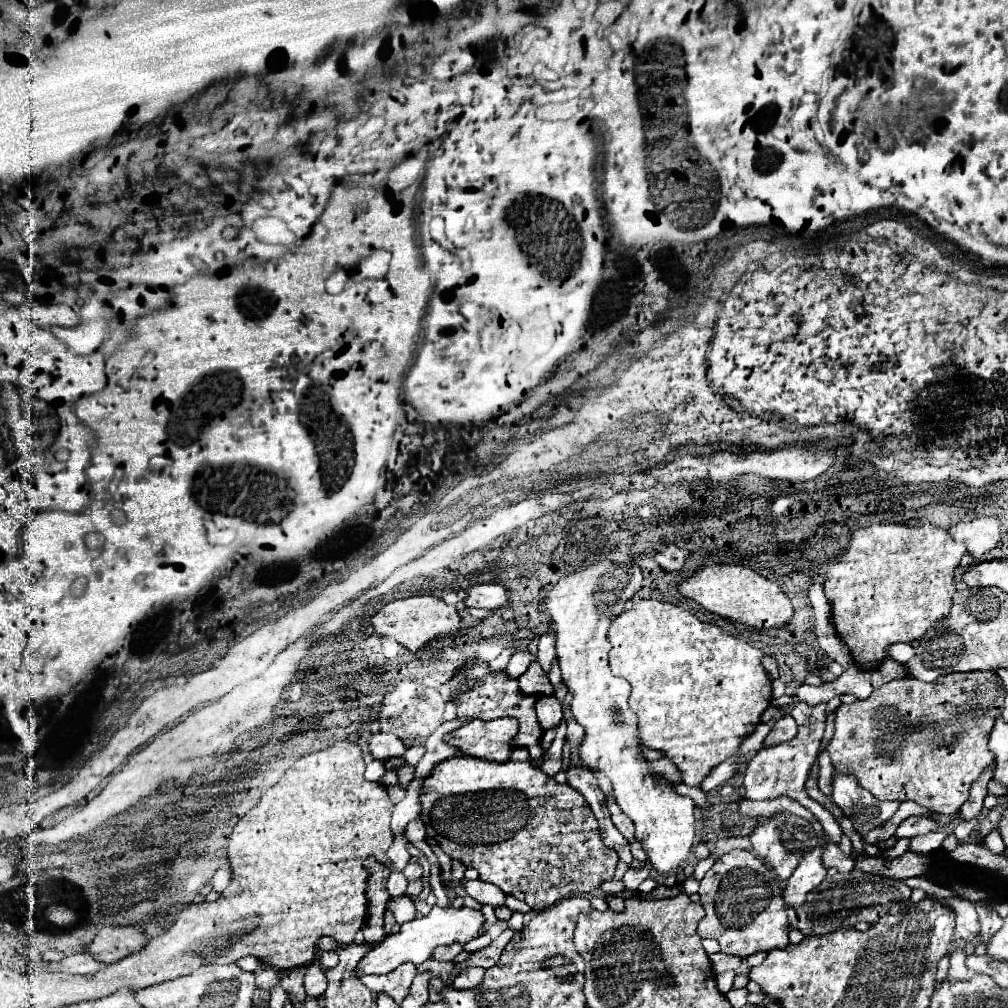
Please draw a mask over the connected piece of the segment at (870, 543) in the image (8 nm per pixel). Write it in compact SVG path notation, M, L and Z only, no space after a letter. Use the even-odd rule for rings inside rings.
M869 525L857 529L851 537L849 549L839 559L839 563L829 569L823 585L825 595L831 601L833 625L839 637L847 643L855 663L863 667L875 667L887 659L887 649L893 643L911 643L921 639L933 623L945 619L955 593L953 571L965 553L967 547L963 543L953 541L947 529L935 525Z

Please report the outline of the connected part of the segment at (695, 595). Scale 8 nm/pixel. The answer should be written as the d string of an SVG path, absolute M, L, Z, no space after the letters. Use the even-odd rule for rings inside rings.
M709 565L703 567L701 571L693 573L691 577L683 579L679 583L679 593L687 599L697 601L703 609L727 617L731 621L757 627L757 629L773 629L785 625L791 615L793 607L789 597L769 579L761 577L749 567L739 567L739 565Z

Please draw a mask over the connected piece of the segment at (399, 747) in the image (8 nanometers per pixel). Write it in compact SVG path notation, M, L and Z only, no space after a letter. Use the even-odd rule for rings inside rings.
M375 733L369 739L369 753L373 759L389 759L389 757L403 757L407 747L389 733Z

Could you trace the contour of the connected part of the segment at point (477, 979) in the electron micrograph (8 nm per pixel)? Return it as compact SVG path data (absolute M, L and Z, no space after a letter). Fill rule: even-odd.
M467 967L455 975L453 987L455 989L473 989L481 983L483 975L485 975L485 969L481 969L481 967Z

